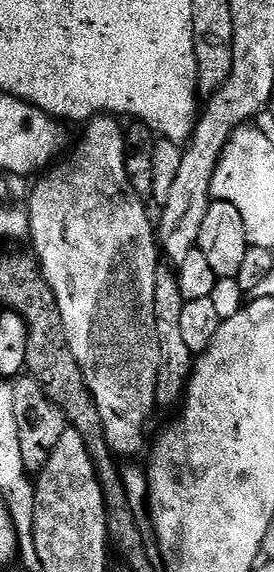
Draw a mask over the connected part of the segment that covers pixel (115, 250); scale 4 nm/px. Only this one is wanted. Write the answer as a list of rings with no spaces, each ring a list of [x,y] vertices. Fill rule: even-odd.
[[[101,114],[82,127],[83,135],[71,155],[68,153],[58,164],[52,165],[38,179],[39,183],[31,190],[31,199],[25,203],[27,219],[31,225],[29,242],[35,245],[34,257],[43,272],[43,278],[53,288],[53,296],[57,300],[57,308],[61,312],[61,320],[65,324],[65,332],[69,340],[69,348],[73,348],[73,356],[77,356],[77,364],[85,376],[85,384],[97,404],[97,412],[101,412],[101,424],[105,428],[105,440],[109,444],[116,459],[131,458],[143,450],[147,442],[147,421],[151,413],[157,410],[155,393],[157,392],[157,372],[159,371],[159,341],[155,331],[155,289],[157,288],[157,272],[161,269],[161,247],[157,241],[157,230],[153,218],[147,215],[144,199],[131,190],[129,176],[126,175],[126,136],[124,123],[118,117]]]

